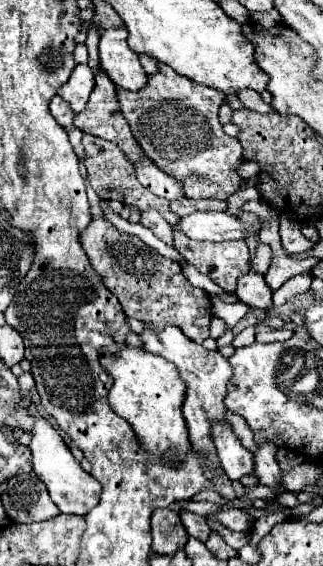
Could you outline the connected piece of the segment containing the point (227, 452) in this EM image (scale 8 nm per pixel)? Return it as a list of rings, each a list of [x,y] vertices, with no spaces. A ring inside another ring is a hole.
[[[213,424],[213,442],[217,446],[219,462],[231,480],[241,480],[243,476],[253,472],[253,454],[241,446],[229,424]]]

